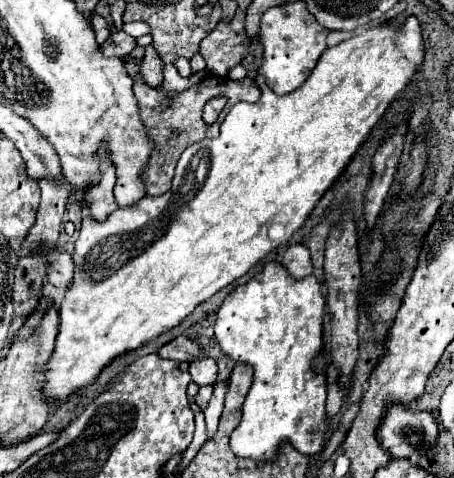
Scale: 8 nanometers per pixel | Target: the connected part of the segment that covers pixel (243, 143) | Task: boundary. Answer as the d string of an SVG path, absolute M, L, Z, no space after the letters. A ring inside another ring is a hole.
M410 16L402 28L394 30L386 24L380 24L376 28L368 28L368 30L358 30L352 38L324 50L324 54L320 56L316 68L312 70L310 78L292 94L288 96L278 96L272 90L268 90L268 86L264 84L264 80L260 78L260 74L256 76L256 82L262 90L262 96L258 102L248 104L248 102L240 102L234 104L232 110L228 112L228 116L224 118L222 126L220 126L220 136L212 138L212 140L200 140L192 146L188 146L176 166L176 176L172 182L172 190L162 194L162 196L146 196L140 200L140 204L132 206L132 208L118 208L114 210L106 220L96 222L90 216L88 210L88 202L82 198L78 198L80 208L82 208L82 228L76 240L76 248L72 254L74 260L74 278L72 284L66 288L62 306L60 306L60 332L56 336L56 346L54 352L50 354L50 358L44 364L44 382L40 386L42 398L46 402L54 402L54 404L64 404L74 392L78 392L80 388L86 388L90 384L96 382L96 378L100 376L100 372L118 356L138 350L140 346L144 346L146 342L158 338L160 334L168 332L170 328L178 326L186 316L190 316L194 312L194 308L202 302L206 302L208 298L212 298L218 290L222 290L224 286L228 286L230 282L234 282L236 278L244 276L256 262L260 262L266 254L270 254L274 248L278 248L280 244L286 244L290 240L290 236L304 224L304 220L308 218L308 214L312 212L312 208L318 204L318 200L324 196L324 192L332 186L332 182L338 178L338 174L344 170L344 166L350 162L352 154L356 152L356 148L362 144L362 140L366 138L366 134L372 130L372 126L382 118L382 114L386 112L388 104L396 98L396 94L400 94L408 80L412 78L412 74L416 72L416 68L420 66L424 58L424 40L422 40L422 28L420 22Z

